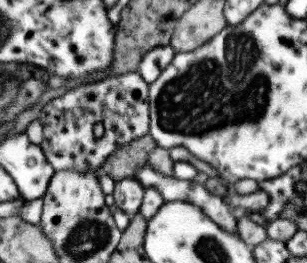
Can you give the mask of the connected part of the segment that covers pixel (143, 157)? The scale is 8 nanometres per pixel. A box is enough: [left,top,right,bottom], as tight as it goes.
[102,133,157,182]

